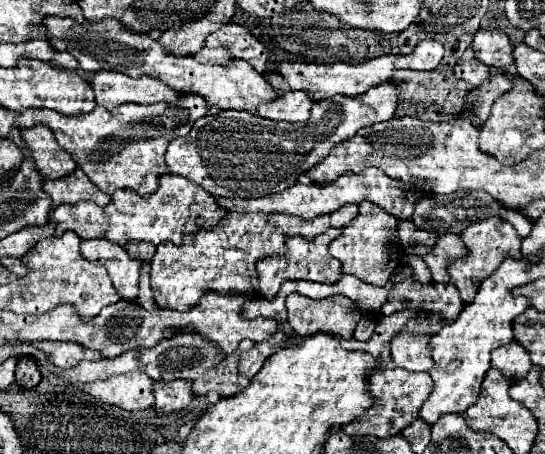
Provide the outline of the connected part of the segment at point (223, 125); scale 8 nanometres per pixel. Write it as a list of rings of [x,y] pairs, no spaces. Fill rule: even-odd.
[[[386,82],[370,88],[360,98],[336,96],[334,100],[316,102],[310,110],[310,120],[304,124],[264,120],[256,114],[236,110],[210,110],[186,136],[170,142],[166,164],[172,174],[200,184],[216,198],[270,196],[294,186],[300,174],[312,170],[332,146],[352,138],[360,128],[390,120],[398,104],[396,92],[396,86]]]

